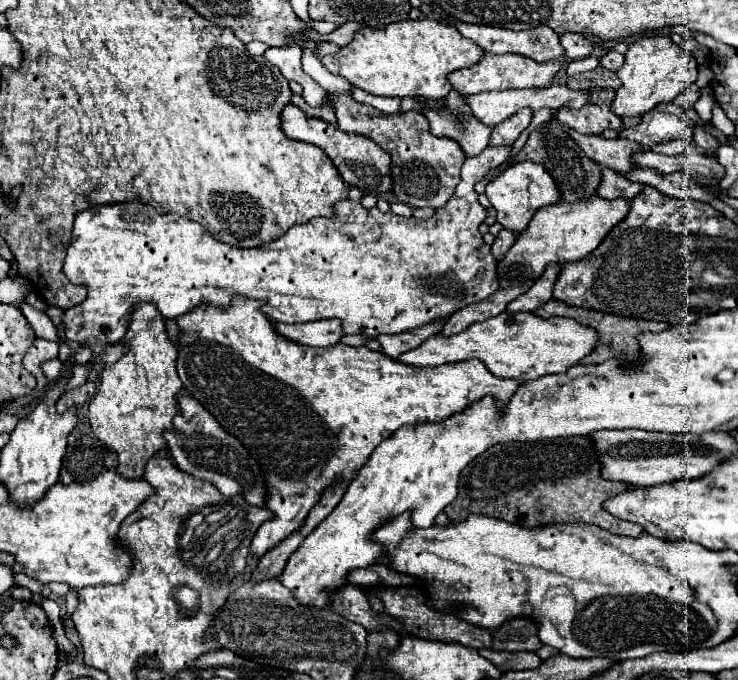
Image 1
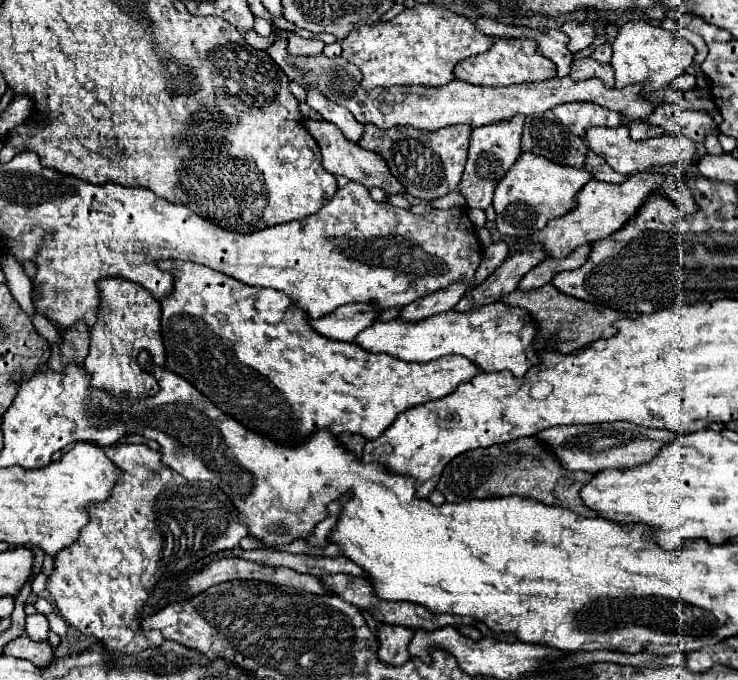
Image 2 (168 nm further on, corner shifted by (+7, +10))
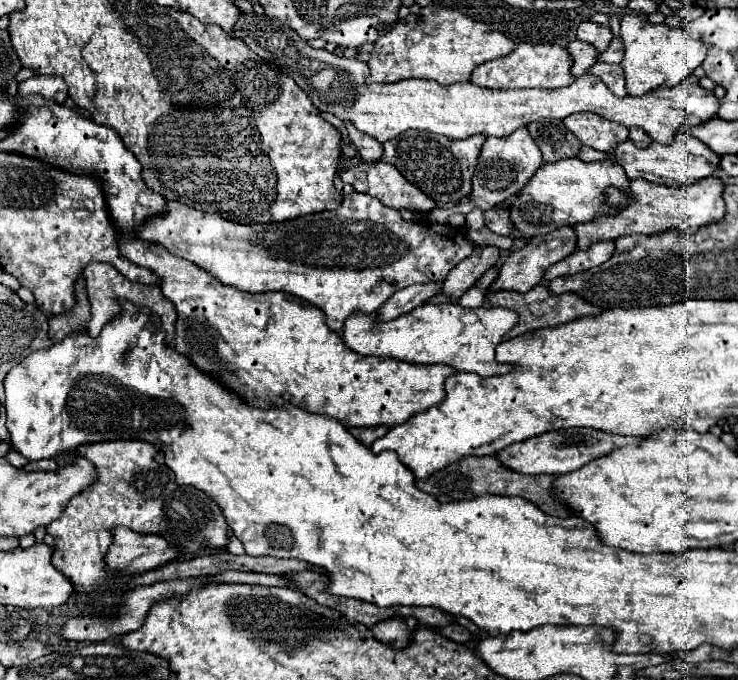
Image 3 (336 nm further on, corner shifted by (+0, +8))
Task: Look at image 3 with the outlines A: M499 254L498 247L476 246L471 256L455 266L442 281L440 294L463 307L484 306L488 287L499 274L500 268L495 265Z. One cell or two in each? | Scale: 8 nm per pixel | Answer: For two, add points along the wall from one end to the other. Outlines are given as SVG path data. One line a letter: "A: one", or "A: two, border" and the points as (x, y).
A: two, border (495, 265), (491, 266), (458, 299), (458, 303)

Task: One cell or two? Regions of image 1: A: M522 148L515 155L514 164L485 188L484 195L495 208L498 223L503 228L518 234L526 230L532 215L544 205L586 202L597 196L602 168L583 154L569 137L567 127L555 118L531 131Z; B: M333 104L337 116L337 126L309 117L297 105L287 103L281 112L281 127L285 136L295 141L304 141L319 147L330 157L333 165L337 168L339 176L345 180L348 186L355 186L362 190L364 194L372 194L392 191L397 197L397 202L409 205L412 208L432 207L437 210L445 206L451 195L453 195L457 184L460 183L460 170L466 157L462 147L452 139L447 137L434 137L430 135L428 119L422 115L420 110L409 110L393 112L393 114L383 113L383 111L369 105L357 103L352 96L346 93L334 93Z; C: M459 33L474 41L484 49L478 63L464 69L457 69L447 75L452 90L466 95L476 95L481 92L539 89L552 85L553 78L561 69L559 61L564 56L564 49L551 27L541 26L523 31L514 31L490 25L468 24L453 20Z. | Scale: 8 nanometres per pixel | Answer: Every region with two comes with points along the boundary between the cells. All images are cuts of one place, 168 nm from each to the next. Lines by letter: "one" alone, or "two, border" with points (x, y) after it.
A: two, border (514, 162), (520, 159), (538, 162), (553, 180), (558, 191), (558, 201)
B: two, border (337, 126), (348, 132), (357, 132), (369, 136), (390, 157), (390, 190)
C: two, border (484, 51), (513, 52), (538, 62), (550, 58), (558, 60)

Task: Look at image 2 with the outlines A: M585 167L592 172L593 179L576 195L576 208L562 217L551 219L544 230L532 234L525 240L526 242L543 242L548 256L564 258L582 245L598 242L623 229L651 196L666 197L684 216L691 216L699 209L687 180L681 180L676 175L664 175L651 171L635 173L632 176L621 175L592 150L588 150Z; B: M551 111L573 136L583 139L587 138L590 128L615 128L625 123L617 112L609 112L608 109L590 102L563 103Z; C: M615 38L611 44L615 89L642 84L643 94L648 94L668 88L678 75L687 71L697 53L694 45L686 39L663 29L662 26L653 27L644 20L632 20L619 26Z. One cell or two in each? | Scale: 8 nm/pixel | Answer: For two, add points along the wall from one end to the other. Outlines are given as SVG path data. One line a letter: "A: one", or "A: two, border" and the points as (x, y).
A: two, border (627, 176), (622, 182), (608, 182), (593, 178)
B: one
C: one

